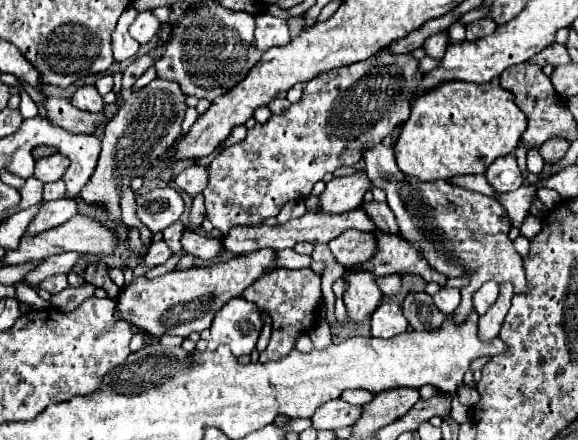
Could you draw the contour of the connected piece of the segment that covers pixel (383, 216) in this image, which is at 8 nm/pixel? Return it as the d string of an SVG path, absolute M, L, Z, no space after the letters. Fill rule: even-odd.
M362 203L362 207L366 209L366 213L372 217L372 221L376 223L378 231L384 235L400 235L398 233L398 223L394 221L394 213L390 211L390 207L386 203Z

